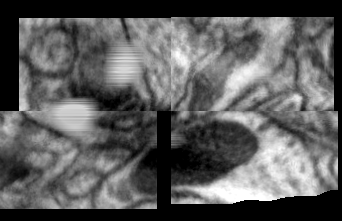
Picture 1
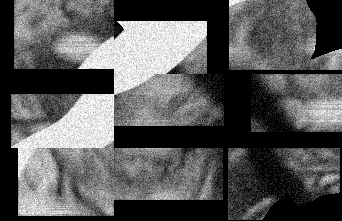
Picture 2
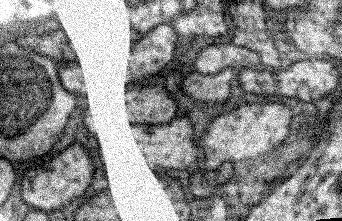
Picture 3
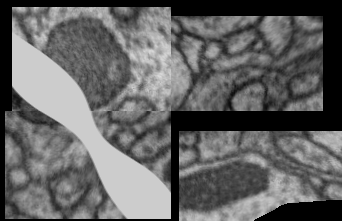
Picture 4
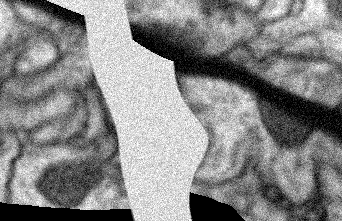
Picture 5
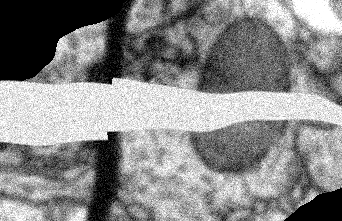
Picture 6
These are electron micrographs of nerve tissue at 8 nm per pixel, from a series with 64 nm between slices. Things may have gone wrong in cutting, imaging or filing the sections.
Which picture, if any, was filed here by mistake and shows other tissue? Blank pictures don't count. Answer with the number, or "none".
3

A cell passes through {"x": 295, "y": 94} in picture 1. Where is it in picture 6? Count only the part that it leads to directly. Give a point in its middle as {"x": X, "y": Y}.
{"x": 77, "y": 220}

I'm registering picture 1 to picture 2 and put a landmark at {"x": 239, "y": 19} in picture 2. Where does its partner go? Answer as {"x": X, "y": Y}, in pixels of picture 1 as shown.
{"x": 328, "y": 30}

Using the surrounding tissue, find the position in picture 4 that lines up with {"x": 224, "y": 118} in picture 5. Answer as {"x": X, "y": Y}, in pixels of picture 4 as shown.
{"x": 168, "y": 39}

